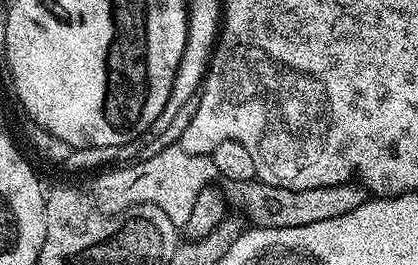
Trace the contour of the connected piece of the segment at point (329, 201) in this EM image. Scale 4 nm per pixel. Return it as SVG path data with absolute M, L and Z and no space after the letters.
M252 181L249 183L232 183L225 191L227 202L235 207L251 227L268 227L269 229L297 229L301 225L317 225L317 221L329 221L345 213L353 213L361 204L368 202L369 195L360 184L342 183L321 189L281 189L277 185Z

